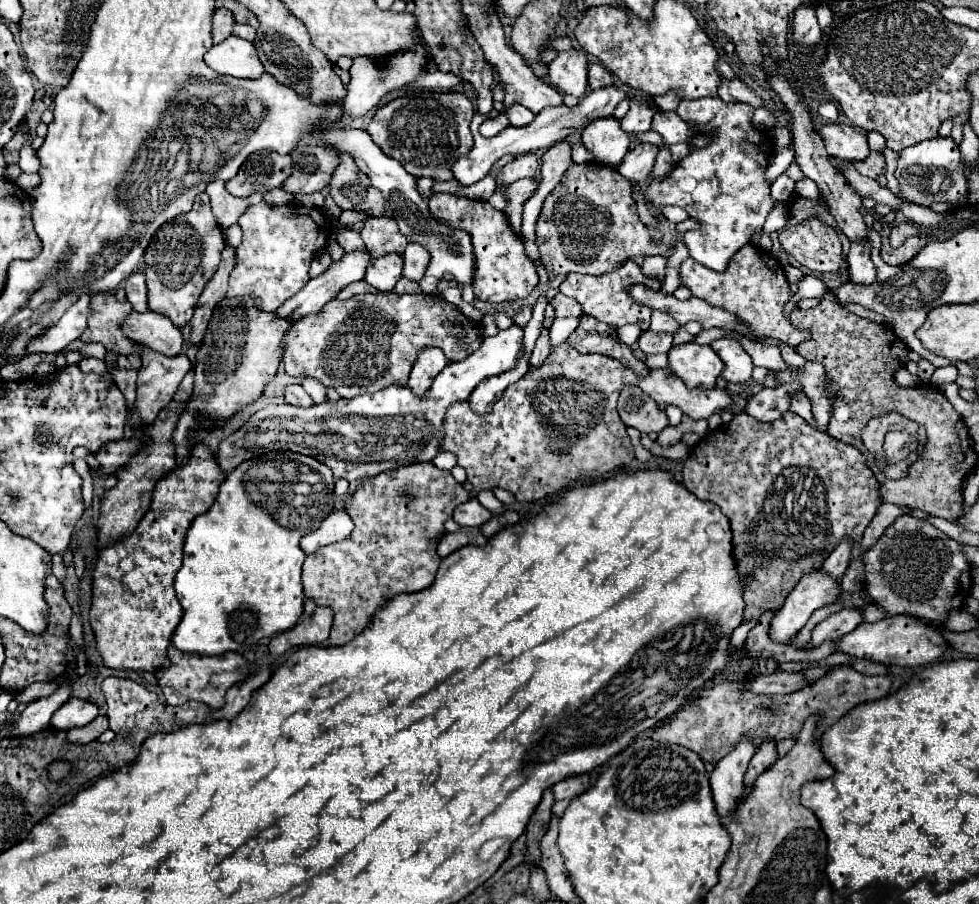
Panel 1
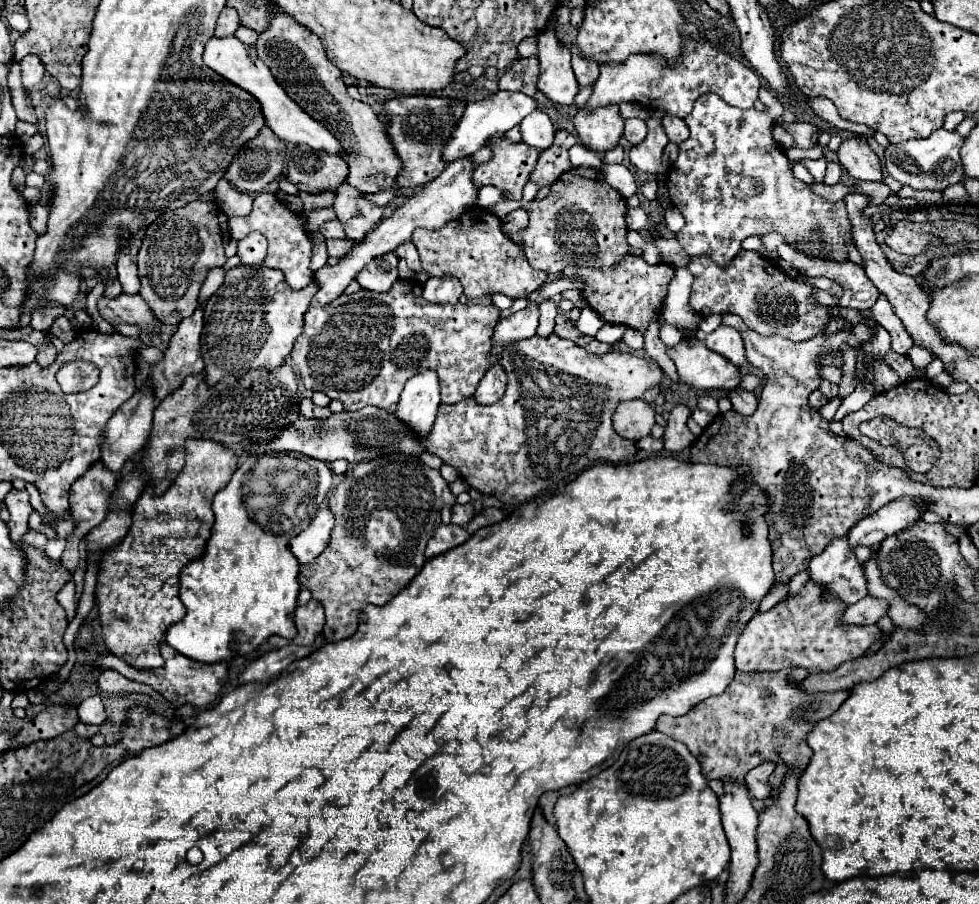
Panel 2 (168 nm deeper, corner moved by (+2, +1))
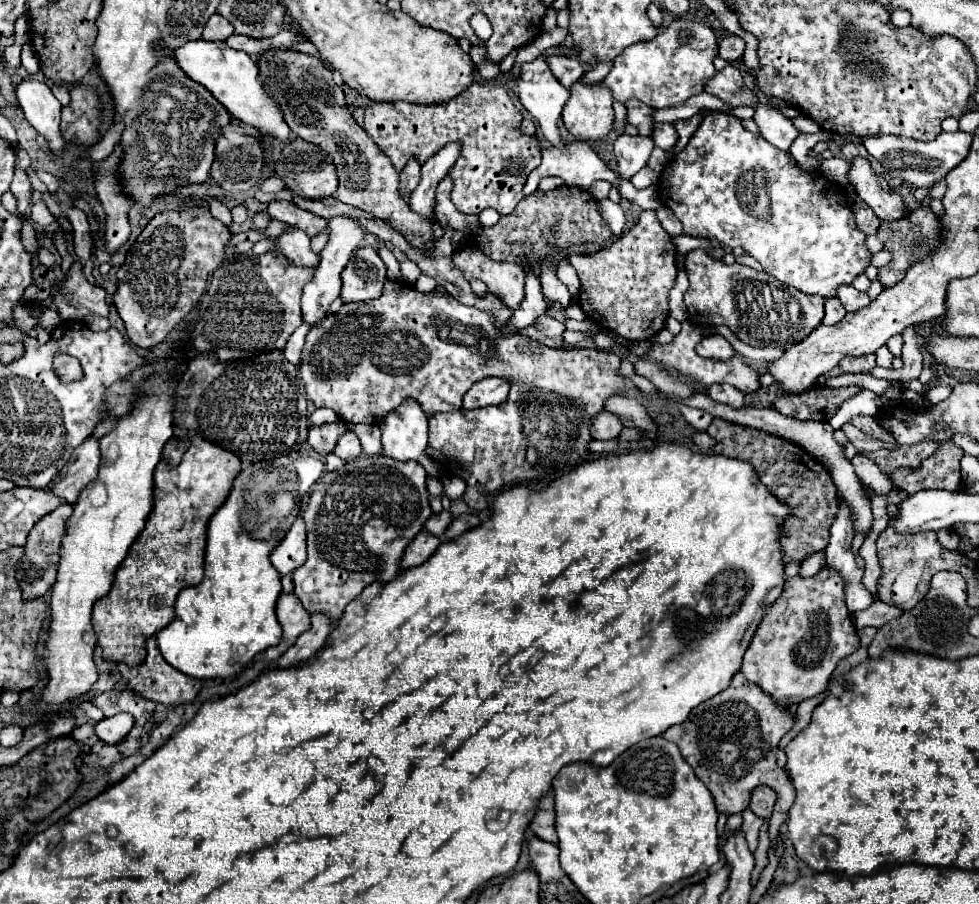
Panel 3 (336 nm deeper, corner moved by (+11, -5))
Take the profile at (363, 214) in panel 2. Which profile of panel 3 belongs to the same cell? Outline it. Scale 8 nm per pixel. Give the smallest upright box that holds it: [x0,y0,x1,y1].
[302,216,364,324]

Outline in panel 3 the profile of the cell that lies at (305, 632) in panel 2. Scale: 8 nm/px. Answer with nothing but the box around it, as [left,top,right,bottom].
[264,594,310,662]

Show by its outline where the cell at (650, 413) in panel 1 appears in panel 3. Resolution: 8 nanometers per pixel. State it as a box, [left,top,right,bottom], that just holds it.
[592,410,624,440]

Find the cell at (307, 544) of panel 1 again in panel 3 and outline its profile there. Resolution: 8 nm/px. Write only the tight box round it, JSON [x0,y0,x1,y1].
[270,516,306,574]

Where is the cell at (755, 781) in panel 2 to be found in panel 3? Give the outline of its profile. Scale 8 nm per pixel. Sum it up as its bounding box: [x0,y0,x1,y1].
[750,786,776,818]

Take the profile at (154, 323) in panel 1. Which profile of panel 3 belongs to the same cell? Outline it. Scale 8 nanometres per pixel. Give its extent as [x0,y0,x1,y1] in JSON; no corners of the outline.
[54,262,108,320]

